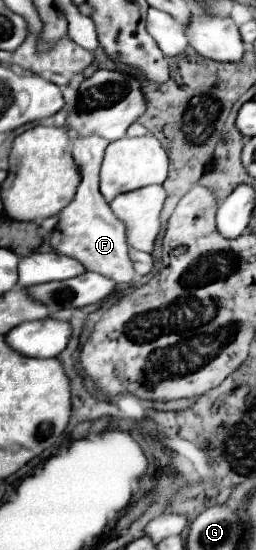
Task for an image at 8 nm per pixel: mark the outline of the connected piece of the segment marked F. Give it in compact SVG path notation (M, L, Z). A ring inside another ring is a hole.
M87 135L87 137L75 137L73 141L73 157L83 171L83 181L77 189L77 195L67 209L61 211L59 225L51 233L51 247L67 257L75 257L77 261L83 261L87 265L87 271L103 273L105 277L111 277L117 283L133 283L137 279L137 273L133 269L131 261L131 245L127 241L127 227L123 221L119 221L107 201L103 201L103 195L99 193L99 167L103 161L105 147L109 145L107 139L99 135Z

